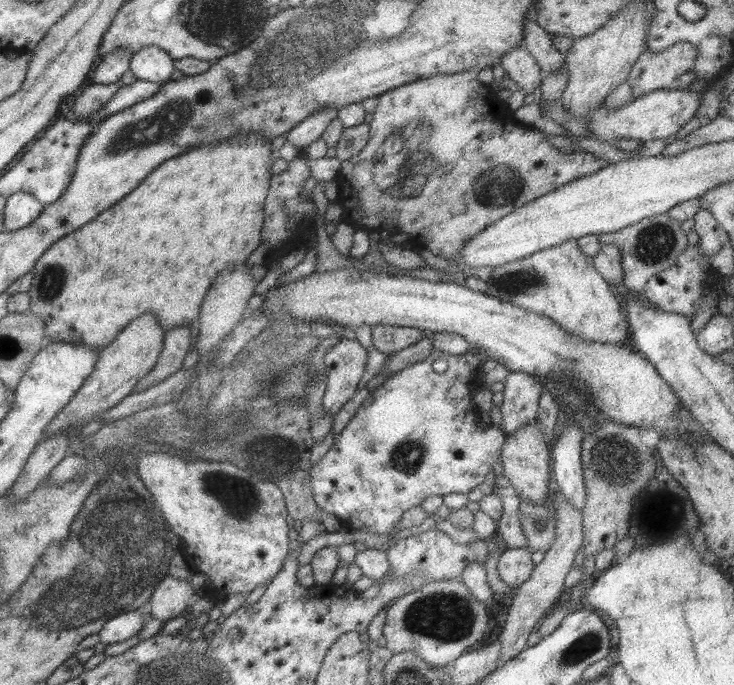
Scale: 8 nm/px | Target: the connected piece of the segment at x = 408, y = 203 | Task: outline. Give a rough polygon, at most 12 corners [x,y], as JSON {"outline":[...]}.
{"outline":[[478,71],[377,95],[340,161],[358,228],[453,258],[607,166],[520,124]]}

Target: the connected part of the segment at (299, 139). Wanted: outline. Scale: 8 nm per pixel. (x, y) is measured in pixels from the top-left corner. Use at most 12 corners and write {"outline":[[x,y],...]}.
{"outline":[[335,106],[314,110],[286,134],[297,153],[322,135]]}

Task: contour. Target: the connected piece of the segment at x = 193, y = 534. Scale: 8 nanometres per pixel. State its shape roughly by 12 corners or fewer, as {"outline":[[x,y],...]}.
{"outline":[[136,455],[211,587],[248,594],[289,552],[281,490],[219,457]]}

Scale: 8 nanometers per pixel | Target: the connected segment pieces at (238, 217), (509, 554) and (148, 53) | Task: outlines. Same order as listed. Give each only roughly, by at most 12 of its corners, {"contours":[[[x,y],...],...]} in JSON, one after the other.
{"contours":[[[234,135],[159,164],[49,246],[29,311],[103,348],[196,321],[261,242],[274,157]],[[506,549],[496,564],[510,587],[525,582],[533,570],[526,549]],[[157,46],[132,53],[128,69],[137,80],[164,83],[175,68]]]}

